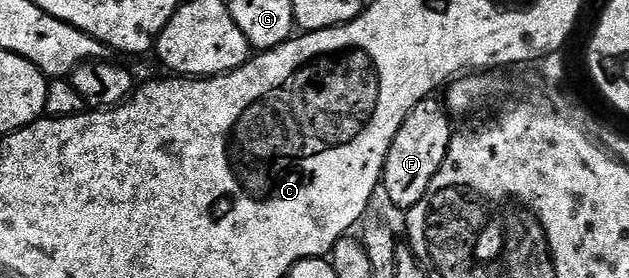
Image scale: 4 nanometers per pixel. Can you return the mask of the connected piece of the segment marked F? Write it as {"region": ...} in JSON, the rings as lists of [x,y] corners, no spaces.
{"region":[[[427,98],[416,102],[416,106],[412,106],[408,118],[404,118],[386,155],[386,165],[382,171],[381,182],[384,192],[386,188],[387,198],[396,207],[402,208],[401,210],[409,210],[418,205],[420,198],[424,198],[432,178],[436,178],[436,174],[448,154],[452,135],[450,123],[452,123],[451,117],[448,115],[443,101],[438,98]]]}

